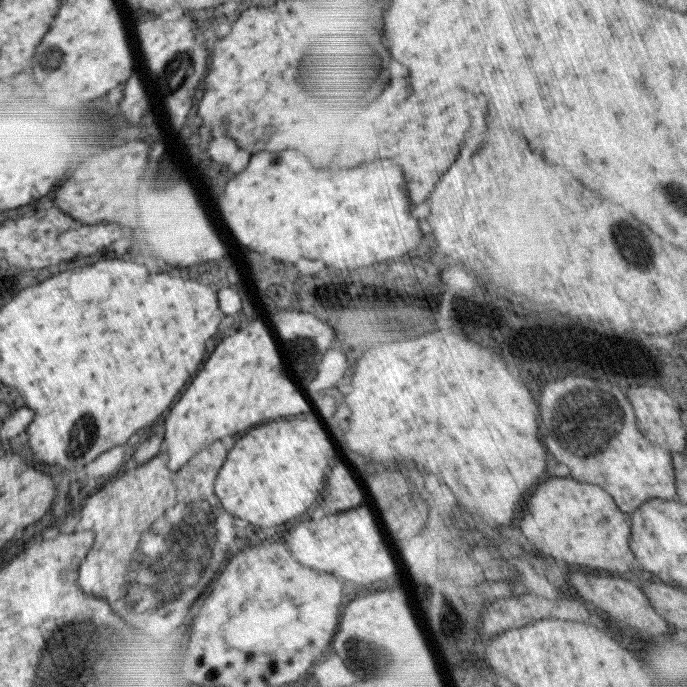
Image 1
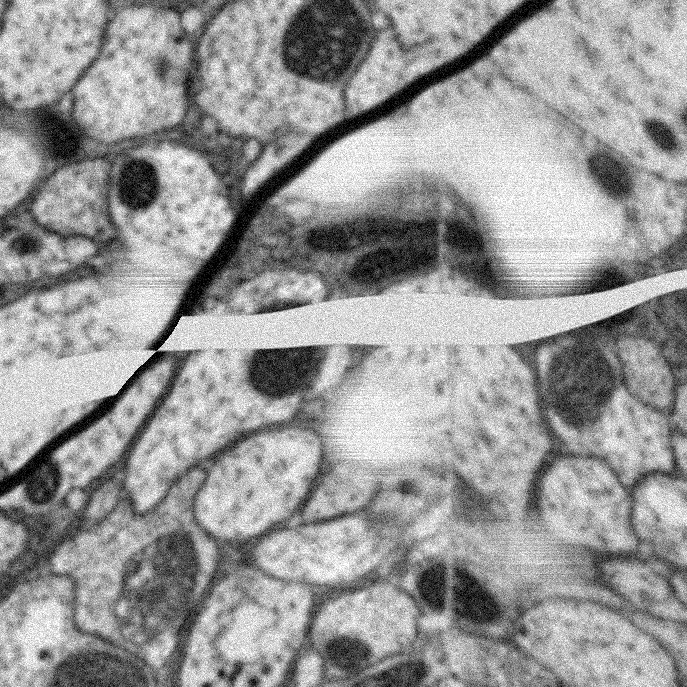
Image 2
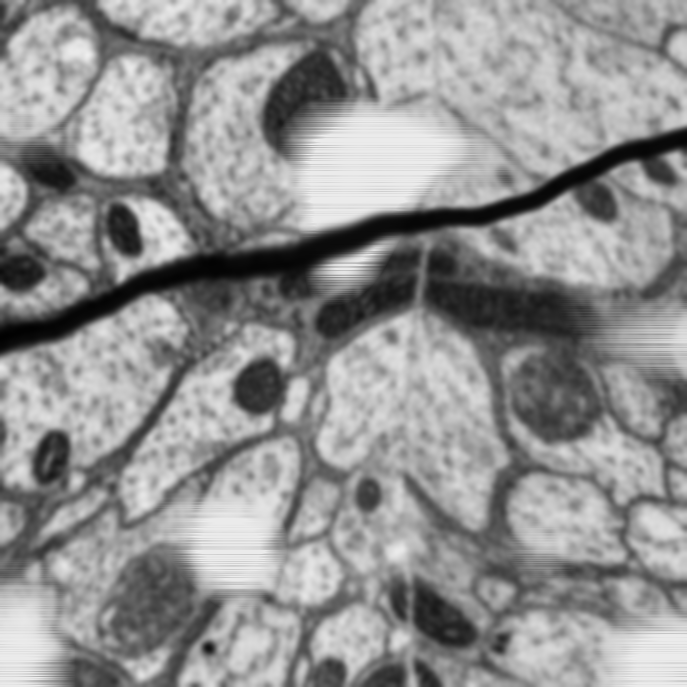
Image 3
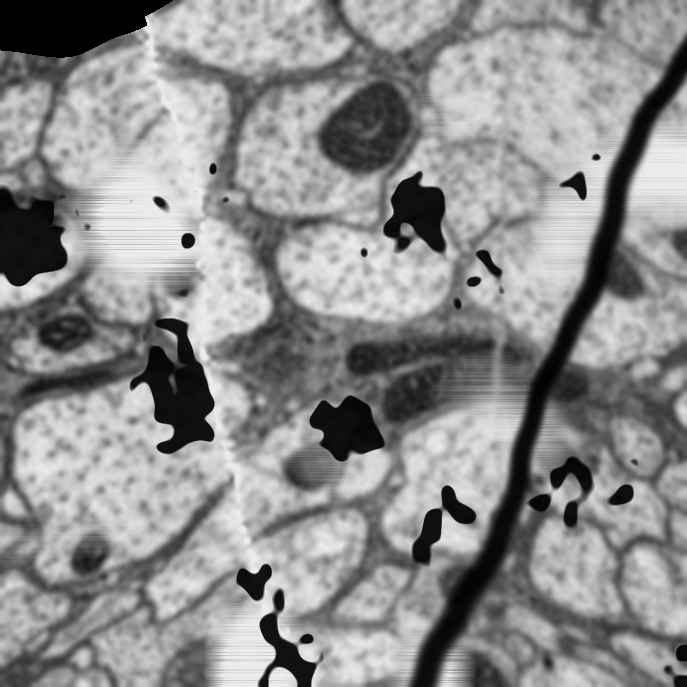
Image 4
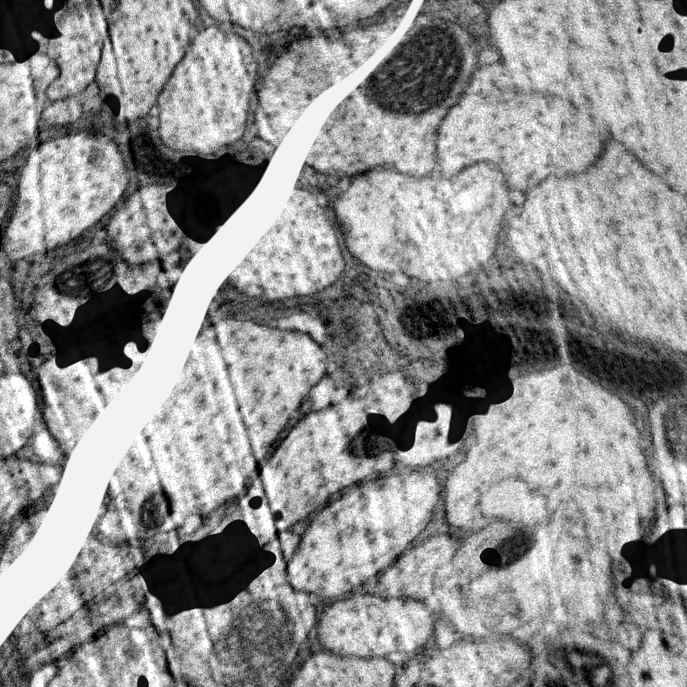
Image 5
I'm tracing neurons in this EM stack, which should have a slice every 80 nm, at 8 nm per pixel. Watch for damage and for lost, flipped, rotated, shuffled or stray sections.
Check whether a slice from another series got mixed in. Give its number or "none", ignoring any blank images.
none

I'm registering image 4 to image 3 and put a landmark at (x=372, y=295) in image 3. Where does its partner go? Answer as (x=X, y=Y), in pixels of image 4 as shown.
(x=450, y=380)

